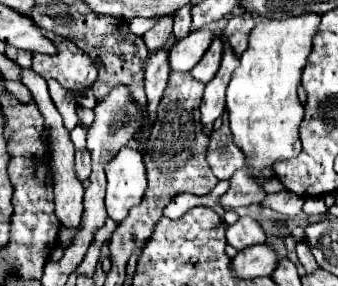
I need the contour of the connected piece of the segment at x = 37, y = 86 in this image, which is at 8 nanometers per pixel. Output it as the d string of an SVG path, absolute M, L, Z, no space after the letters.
M22 68L22 74L20 74L20 82L32 92L44 120L46 120L46 130L50 134L50 152L52 152L52 172L54 172L54 204L56 204L56 218L60 220L60 224L64 228L76 228L80 224L80 218L82 218L82 194L84 194L84 188L82 184L78 182L76 174L74 174L74 144L70 140L70 132L64 128L64 122L62 122L62 116L60 112L56 110L50 94L48 94L48 86L46 86L46 80L36 74L32 68Z

